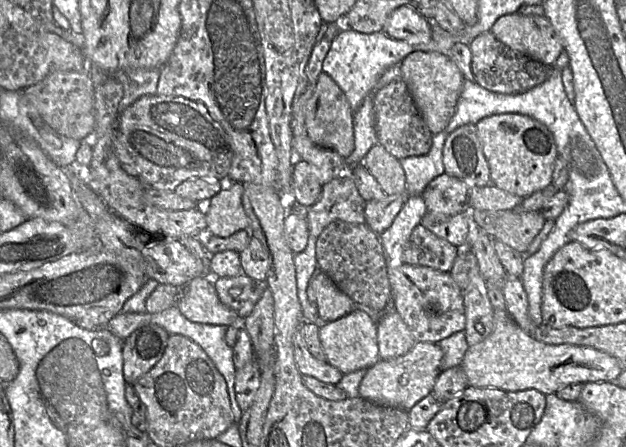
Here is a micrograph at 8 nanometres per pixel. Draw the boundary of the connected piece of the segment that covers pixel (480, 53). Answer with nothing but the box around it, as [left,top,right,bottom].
[469,31,555,94]

